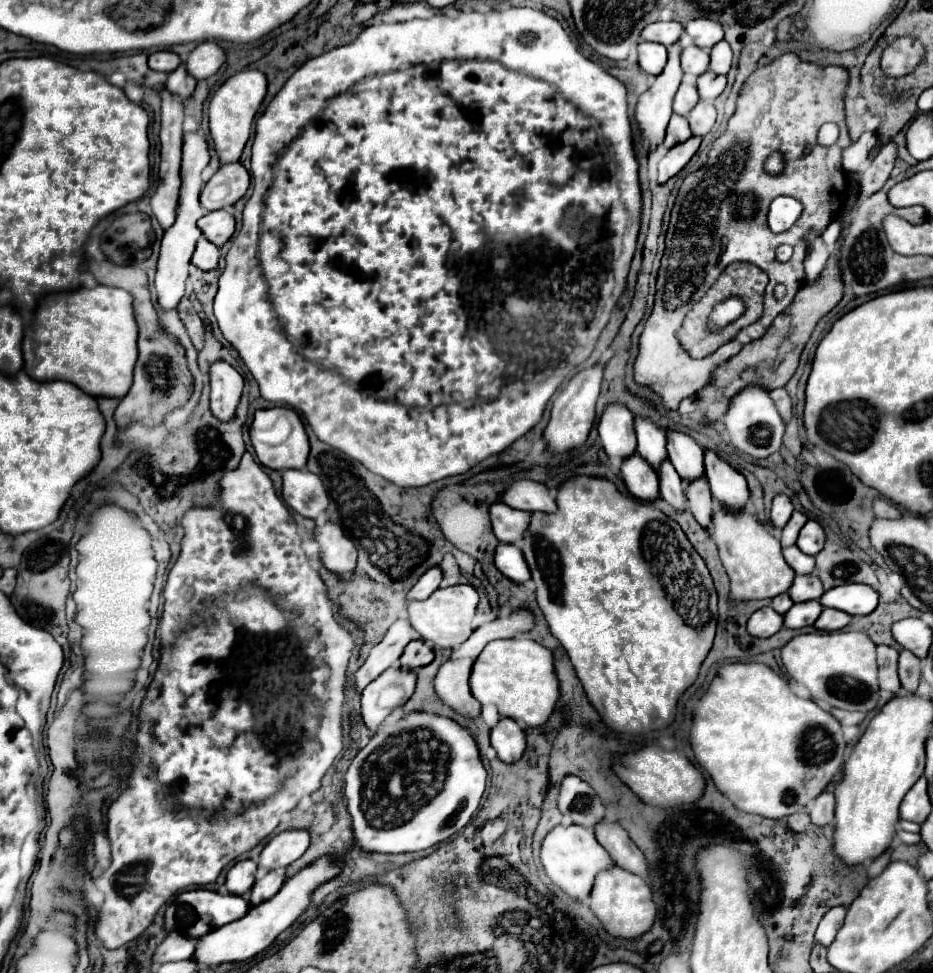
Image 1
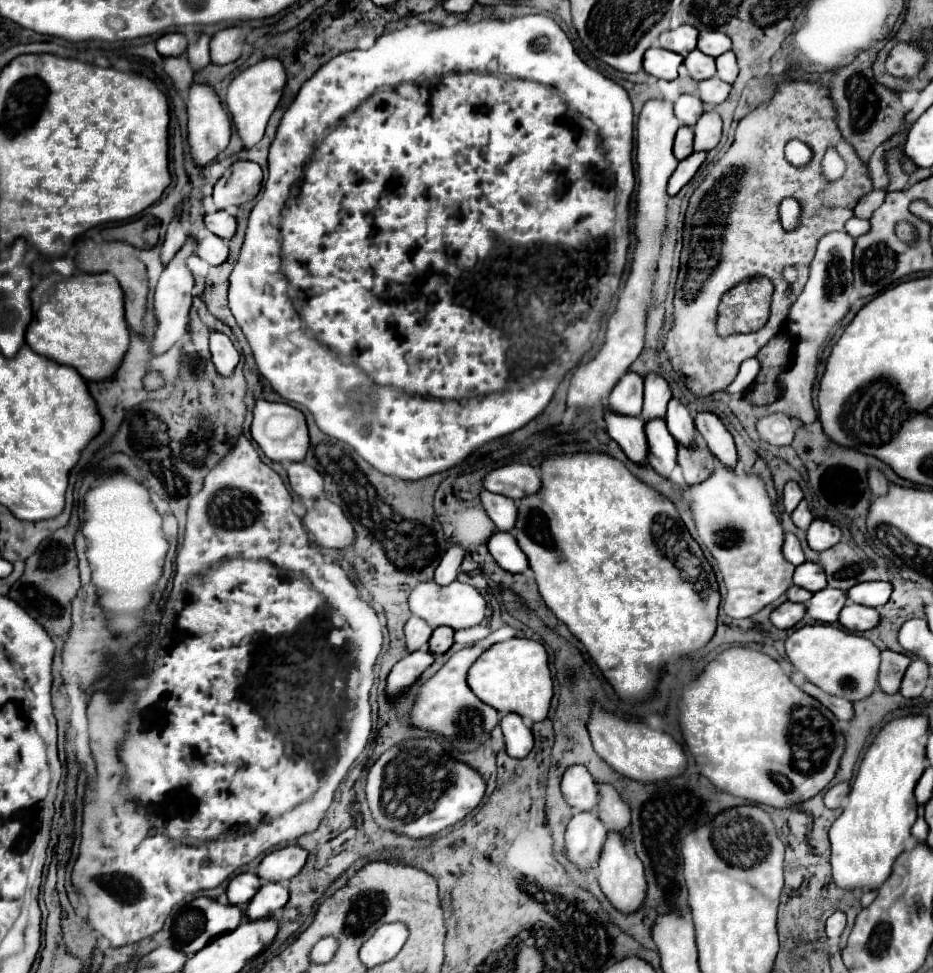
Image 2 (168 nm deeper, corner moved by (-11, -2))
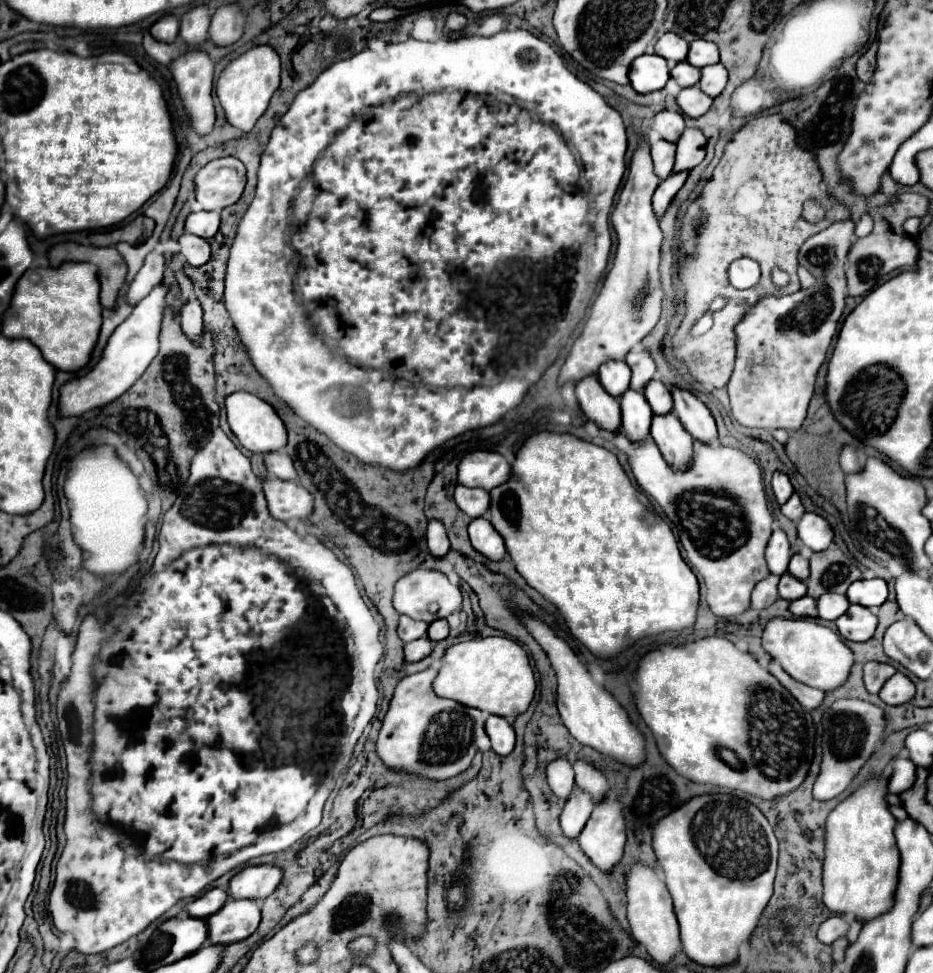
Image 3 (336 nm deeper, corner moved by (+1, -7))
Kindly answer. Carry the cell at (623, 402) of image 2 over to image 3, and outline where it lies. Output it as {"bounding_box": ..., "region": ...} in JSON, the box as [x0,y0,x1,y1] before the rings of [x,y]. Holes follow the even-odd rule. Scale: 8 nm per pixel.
{"bounding_box":[599,361,631,397],"region":[[[605,361],[599,371],[599,381],[601,385],[613,395],[613,397],[621,397],[621,391],[625,391],[629,387],[629,379],[631,379],[631,369],[629,365],[625,365],[623,361]]]}

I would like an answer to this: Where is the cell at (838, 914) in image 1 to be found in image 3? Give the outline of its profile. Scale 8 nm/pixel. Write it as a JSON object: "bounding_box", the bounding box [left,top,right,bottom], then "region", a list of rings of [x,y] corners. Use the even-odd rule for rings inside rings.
{"bounding_box":[817,915,849,945],"region":[[[831,915],[827,921],[821,923],[819,927],[819,933],[817,933],[817,939],[825,945],[831,945],[833,941],[845,937],[849,931],[849,923],[841,917],[841,915]]]}

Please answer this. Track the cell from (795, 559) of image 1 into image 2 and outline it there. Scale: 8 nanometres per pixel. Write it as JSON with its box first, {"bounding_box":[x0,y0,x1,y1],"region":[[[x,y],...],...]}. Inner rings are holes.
{"bounding_box":[783,534,807,566],"region":[[[787,534],[785,536],[785,544],[783,544],[783,554],[785,558],[793,564],[793,566],[801,566],[803,562],[807,562],[801,546],[799,546],[799,540],[795,534]]]}

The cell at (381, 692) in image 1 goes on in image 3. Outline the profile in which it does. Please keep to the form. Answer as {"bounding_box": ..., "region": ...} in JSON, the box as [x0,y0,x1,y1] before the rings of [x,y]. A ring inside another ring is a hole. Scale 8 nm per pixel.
{"bounding_box":[405,637,433,661],"region":[[[427,637],[415,639],[411,643],[405,645],[405,659],[407,661],[421,661],[423,657],[427,657],[433,649],[433,641],[429,641]]]}

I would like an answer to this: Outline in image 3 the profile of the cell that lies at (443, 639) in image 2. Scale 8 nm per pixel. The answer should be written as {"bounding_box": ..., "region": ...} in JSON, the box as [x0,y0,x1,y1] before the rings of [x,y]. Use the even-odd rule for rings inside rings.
{"bounding_box":[429,619,449,641],"region":[[[437,619],[437,621],[433,621],[431,625],[429,625],[429,639],[431,641],[441,641],[441,639],[445,639],[447,635],[449,635],[449,623],[447,623],[447,619]]]}

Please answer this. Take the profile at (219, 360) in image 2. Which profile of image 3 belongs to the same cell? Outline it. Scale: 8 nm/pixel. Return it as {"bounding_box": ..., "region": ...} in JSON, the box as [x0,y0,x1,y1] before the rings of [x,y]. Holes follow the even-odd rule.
{"bounding_box":[177,301,203,341],"region":[[[189,301],[185,305],[179,307],[177,311],[179,315],[179,321],[181,321],[181,327],[187,335],[191,335],[193,341],[197,341],[203,333],[203,311],[201,311],[201,305],[199,301]]]}

